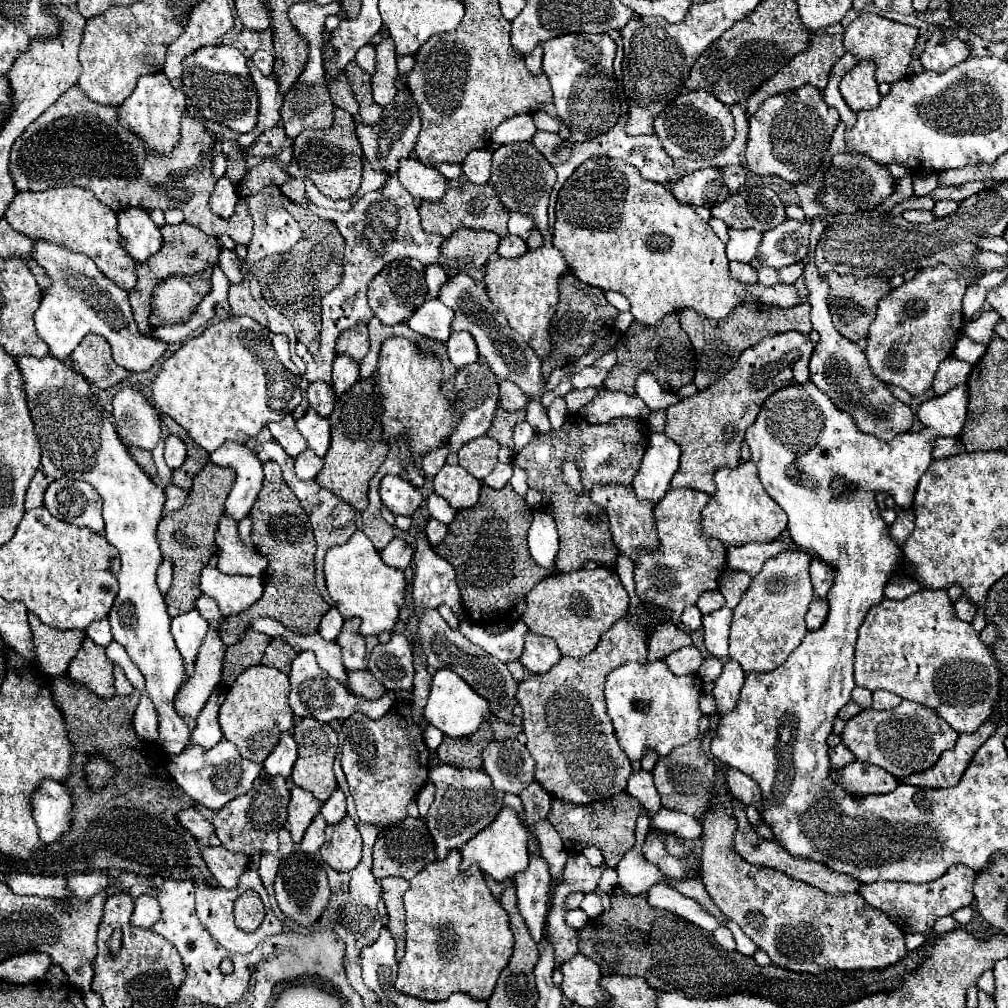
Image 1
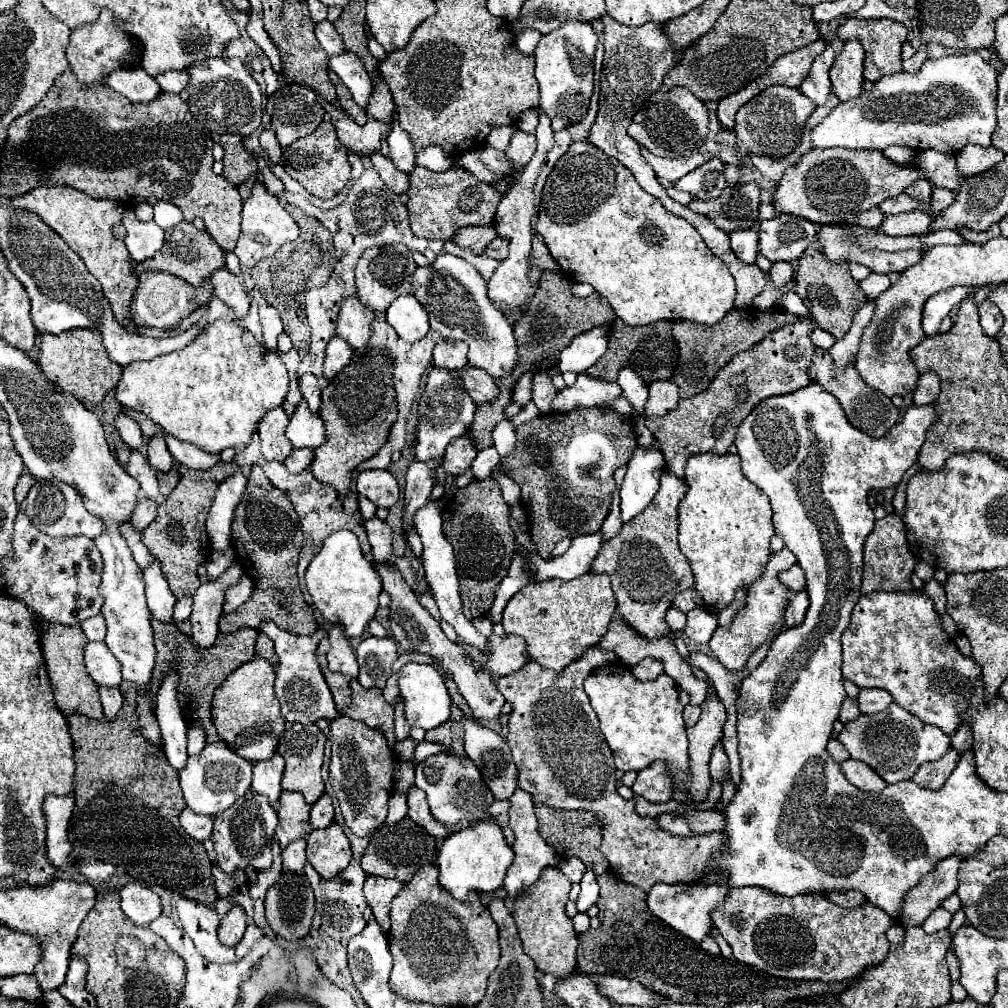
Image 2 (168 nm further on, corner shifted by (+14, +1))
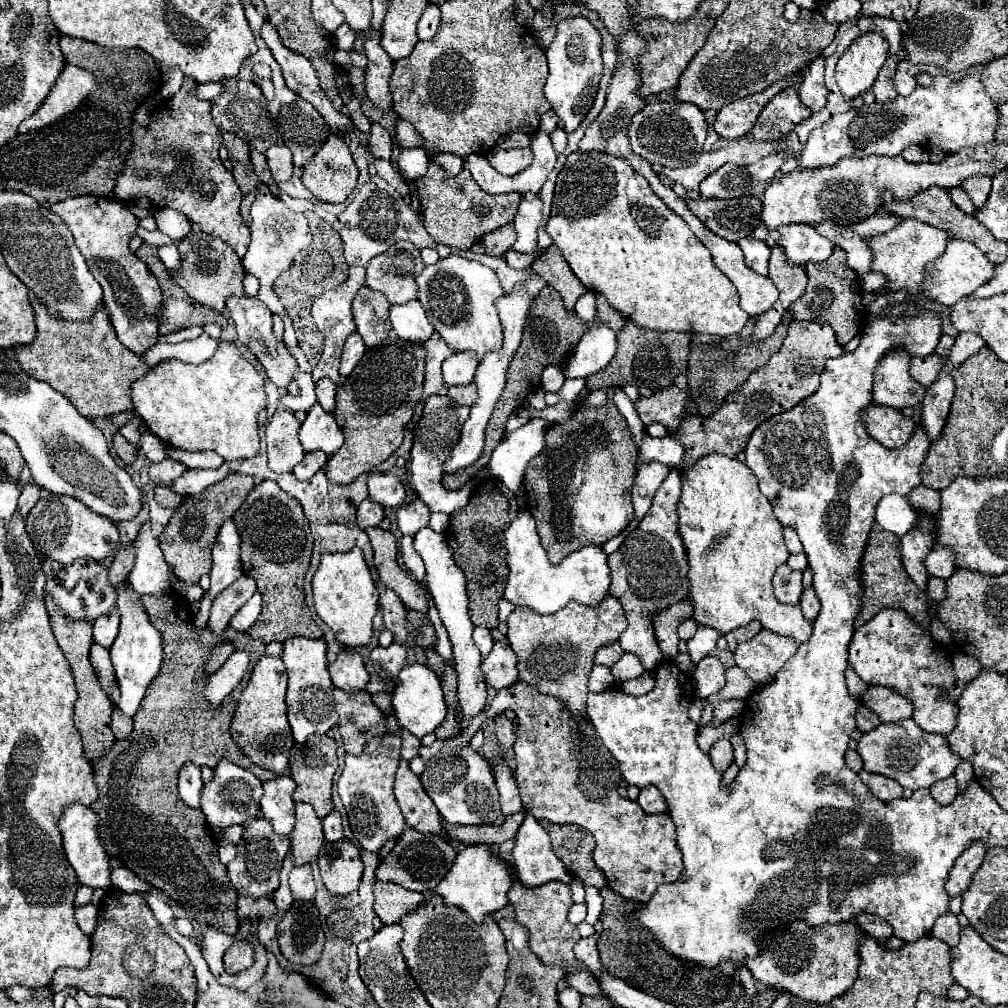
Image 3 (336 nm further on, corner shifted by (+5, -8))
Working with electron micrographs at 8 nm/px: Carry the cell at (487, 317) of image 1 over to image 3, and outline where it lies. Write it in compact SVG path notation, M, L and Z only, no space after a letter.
M450 254L440 258L436 264L426 266L416 278L416 284L418 300L426 308L430 324L436 332L440 332L452 350L472 350L482 360L486 352L498 350L502 346L502 328L494 302L504 296L504 290L494 270L474 260Z

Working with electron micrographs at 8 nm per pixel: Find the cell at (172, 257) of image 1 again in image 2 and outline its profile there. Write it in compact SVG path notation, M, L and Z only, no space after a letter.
M181 221L177 227L165 231L165 245L161 251L155 253L155 257L151 257L143 263L137 263L135 275L139 277L141 271L147 271L147 269L149 271L167 271L197 287L197 285L201 285L201 281L205 277L209 277L213 271L217 271L223 265L225 265L225 251L213 241L213 237L207 231L199 231L197 227L193 227L193 223Z

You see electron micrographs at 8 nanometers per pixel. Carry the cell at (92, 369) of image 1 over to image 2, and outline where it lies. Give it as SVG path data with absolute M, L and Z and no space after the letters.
M73 329L61 335L41 335L37 363L51 381L59 383L63 391L73 393L77 399L91 403L99 403L105 393L117 385L123 373L123 369L107 357L101 333L93 329Z

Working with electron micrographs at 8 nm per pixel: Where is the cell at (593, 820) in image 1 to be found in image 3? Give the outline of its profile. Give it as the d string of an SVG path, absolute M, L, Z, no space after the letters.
M540 820L540 824L552 840L554 854L562 860L562 864L572 876L580 878L584 886L594 886L598 890L606 886L602 870L598 870L598 866L592 860L596 842L584 828L576 824L560 826L548 820Z

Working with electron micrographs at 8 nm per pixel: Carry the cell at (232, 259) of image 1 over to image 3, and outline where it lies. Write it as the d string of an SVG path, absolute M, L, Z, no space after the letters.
M230 296L226 302L226 308L236 324L236 332L238 332L238 340L248 346L248 350L256 356L256 360L262 364L264 372L268 374L268 380L282 392L288 390L290 382L294 380L296 374L296 360L294 356L288 352L284 340L278 340L272 332L272 314L268 310L268 306L264 302L260 302L258 298L248 298L248 296Z

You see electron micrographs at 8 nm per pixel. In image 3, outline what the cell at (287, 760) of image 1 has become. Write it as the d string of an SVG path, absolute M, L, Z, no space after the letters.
M278 776L272 782L264 782L260 810L276 834L288 836L294 830L294 790L296 782L290 776Z

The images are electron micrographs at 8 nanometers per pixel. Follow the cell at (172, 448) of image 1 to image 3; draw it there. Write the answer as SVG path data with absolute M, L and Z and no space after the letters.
M164 458L158 464L150 464L148 474L150 474L150 480L156 482L158 486L168 486L170 488L174 484L174 480L180 478L186 470L188 470L188 466L172 460L172 458Z

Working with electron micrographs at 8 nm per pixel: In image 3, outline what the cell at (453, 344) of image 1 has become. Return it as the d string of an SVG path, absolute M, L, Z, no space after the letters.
M456 352L456 354L452 354L450 358L446 358L444 364L442 364L444 382L446 382L448 386L470 384L470 382L474 380L476 366L478 366L476 354L470 354L470 352Z

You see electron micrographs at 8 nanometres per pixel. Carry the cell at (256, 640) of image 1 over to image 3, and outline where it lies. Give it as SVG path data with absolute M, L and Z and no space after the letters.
M170 590L164 596L146 594L142 596L142 604L150 622L162 634L164 660L134 716L132 734L124 740L116 740L112 750L100 758L100 762L92 764L94 782L100 790L92 810L100 818L100 838L112 858L120 860L154 888L182 904L198 924L234 936L240 926L236 916L238 892L226 876L226 866L218 858L219 846L204 814L194 812L180 802L176 784L184 764L192 762L196 766L216 768L222 758L250 770L260 782L276 778L274 772L252 764L230 734L234 710L248 678L244 678L238 690L226 698L224 706L212 708L204 700L204 684L208 682L204 662L210 648L218 642L232 642L236 650L246 650L252 664L256 664L258 658L264 656L266 644L244 632L236 632L230 626L222 634L214 634L208 626L198 630L188 600L176 590Z

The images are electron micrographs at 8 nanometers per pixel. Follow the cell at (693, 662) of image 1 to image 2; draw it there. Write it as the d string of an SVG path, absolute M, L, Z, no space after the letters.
M645 659L645 661L639 661L639 665L635 665L631 669L631 673L641 679L641 681L647 681L647 679L655 679L657 675L661 675L665 669L663 669L663 661L657 661L657 659Z

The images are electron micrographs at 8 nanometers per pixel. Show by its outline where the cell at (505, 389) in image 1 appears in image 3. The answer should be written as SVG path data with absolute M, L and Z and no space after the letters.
M468 384L468 386L450 386L446 394L458 406L472 406L476 402L476 396L478 396L474 384Z

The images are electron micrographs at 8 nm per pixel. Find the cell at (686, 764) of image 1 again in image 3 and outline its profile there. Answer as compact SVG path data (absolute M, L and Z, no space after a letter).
M656 786L642 788L640 790L640 796L638 796L638 804L648 814L658 814L658 812L666 812L668 810L666 800L662 798L662 794L660 794L660 790Z

